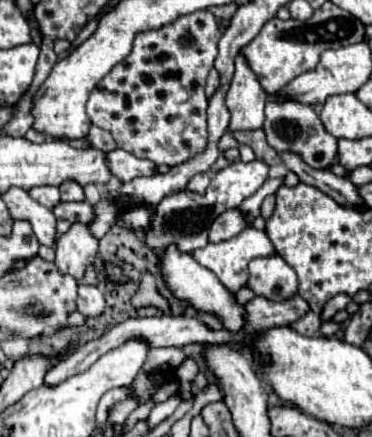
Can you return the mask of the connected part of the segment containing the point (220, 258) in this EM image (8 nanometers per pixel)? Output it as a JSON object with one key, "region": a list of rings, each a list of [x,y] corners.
{"region":[[[247,226],[239,236],[231,238],[231,240],[223,240],[223,242],[217,242],[217,244],[209,242],[205,248],[199,248],[199,250],[193,250],[193,252],[191,252],[191,256],[193,256],[201,266],[205,266],[207,270],[211,270],[211,272],[219,278],[219,282],[221,282],[227,290],[231,290],[231,292],[237,292],[241,286],[247,284],[247,278],[249,278],[249,274],[247,274],[247,264],[249,264],[251,258],[257,258],[257,256],[271,256],[271,254],[275,254],[275,248],[273,248],[271,240],[265,236],[263,230],[255,230],[253,226]]]}

